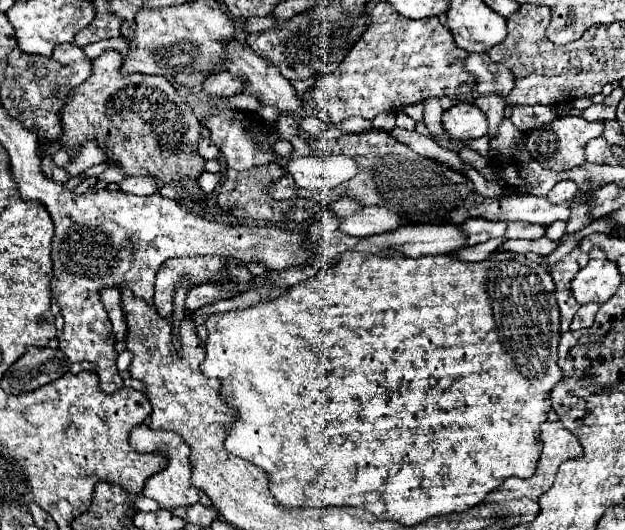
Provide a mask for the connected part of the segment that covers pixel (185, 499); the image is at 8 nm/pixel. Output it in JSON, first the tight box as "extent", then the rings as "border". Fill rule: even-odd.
{"extent":[129,423,199,509],"border":[[[145,423],[139,425],[137,429],[131,431],[131,439],[129,443],[137,449],[137,451],[161,451],[167,455],[167,467],[159,473],[155,473],[153,477],[147,479],[145,487],[143,487],[143,495],[157,501],[159,507],[163,509],[175,509],[175,507],[189,507],[199,503],[199,493],[197,489],[191,485],[191,463],[189,463],[189,449],[187,445],[175,435],[175,433],[167,433],[167,431],[153,431],[149,429]]]}

